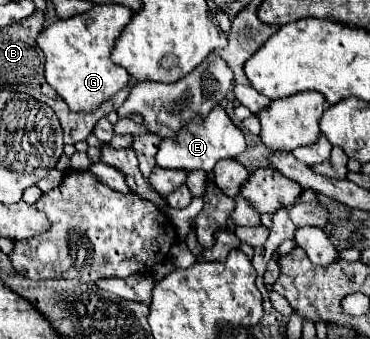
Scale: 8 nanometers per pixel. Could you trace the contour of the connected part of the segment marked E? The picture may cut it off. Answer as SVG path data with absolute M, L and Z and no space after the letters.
M217 105L205 119L193 119L185 125L185 129L175 139L163 139L159 151L155 155L157 167L163 169L183 169L183 171L213 171L215 163L221 159L235 159L239 153L245 151L245 137L227 117L225 109Z

